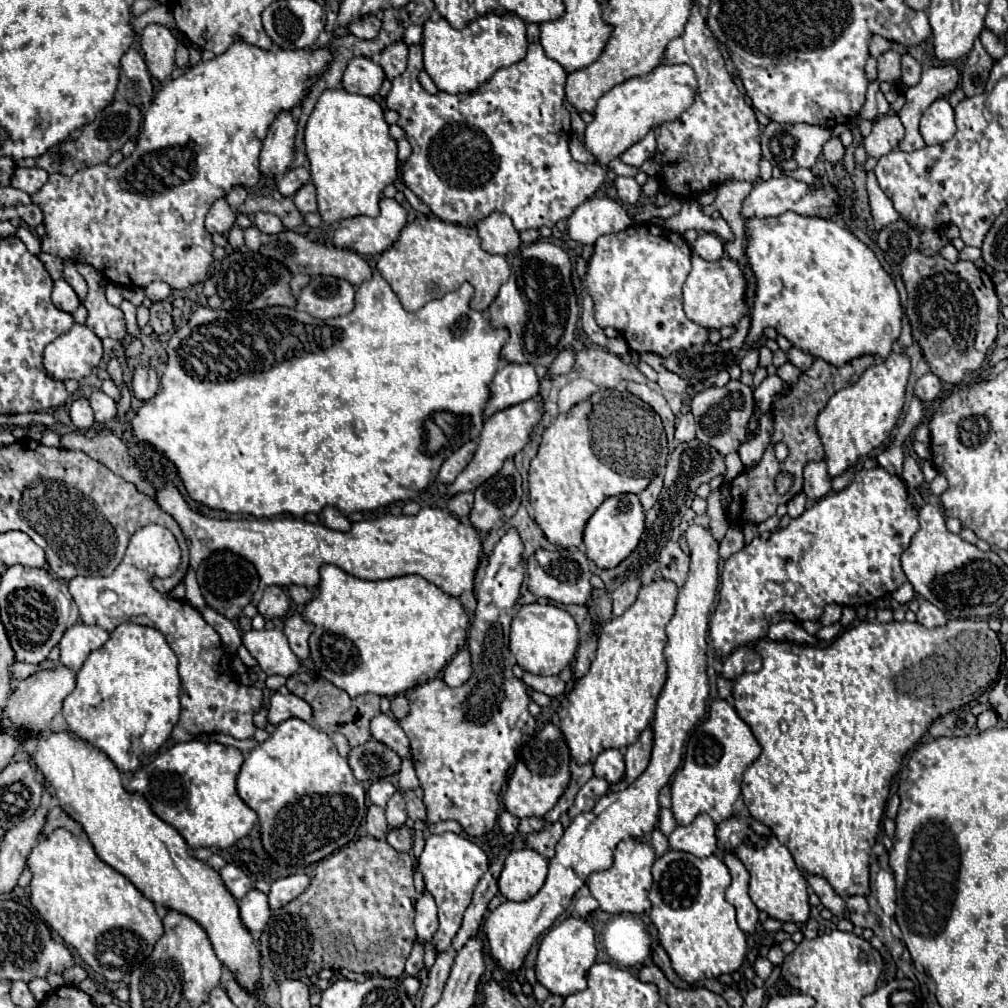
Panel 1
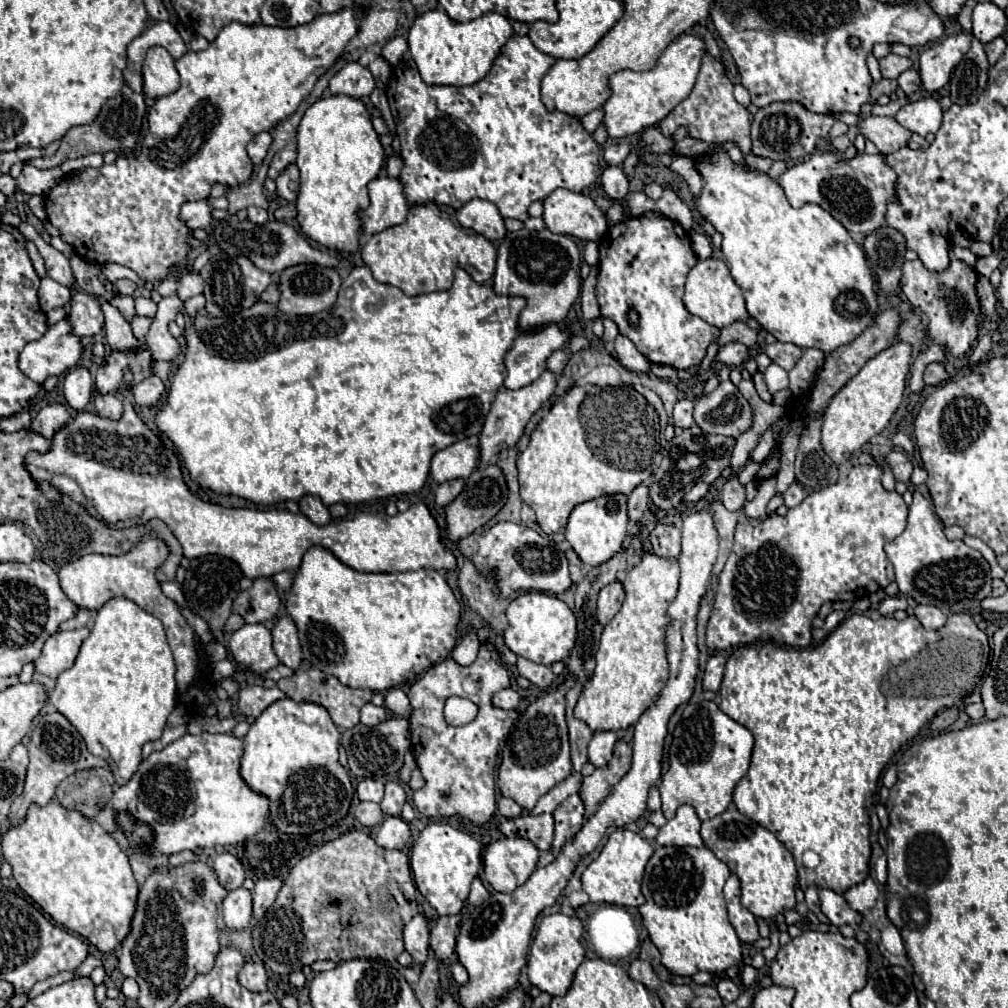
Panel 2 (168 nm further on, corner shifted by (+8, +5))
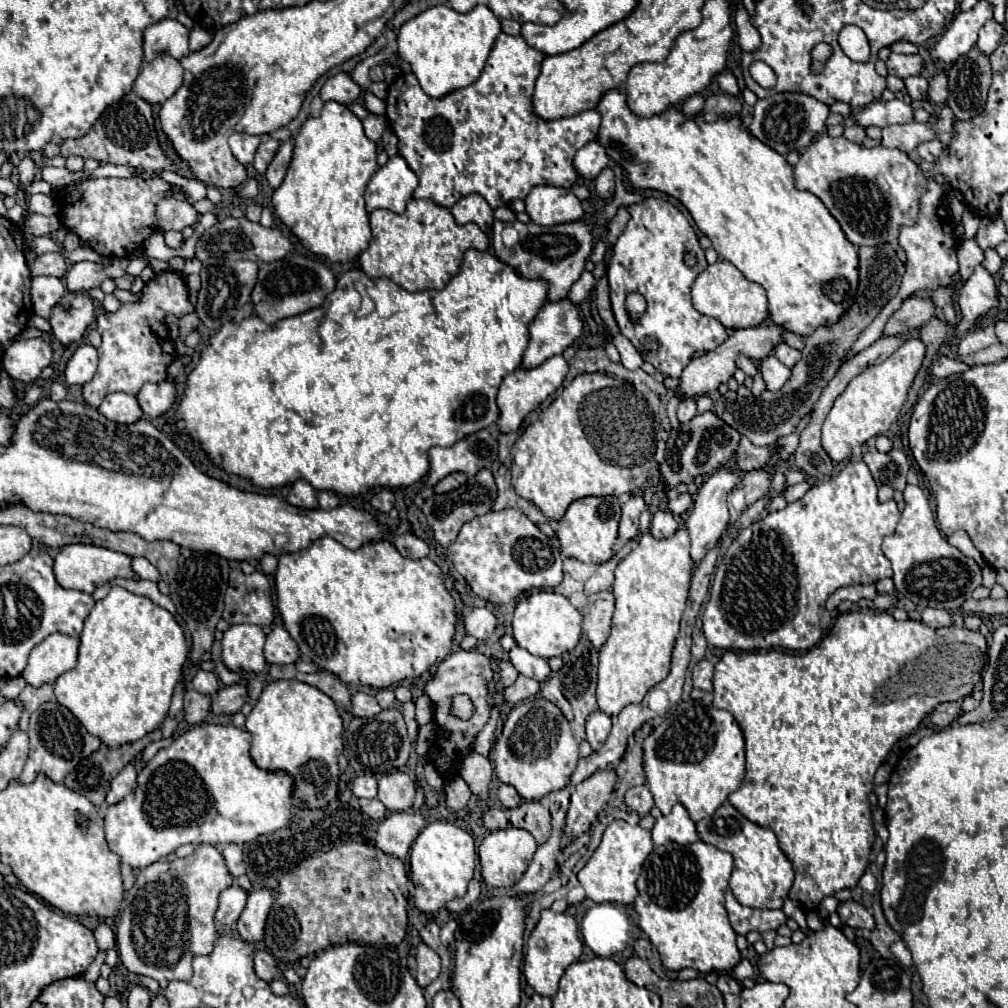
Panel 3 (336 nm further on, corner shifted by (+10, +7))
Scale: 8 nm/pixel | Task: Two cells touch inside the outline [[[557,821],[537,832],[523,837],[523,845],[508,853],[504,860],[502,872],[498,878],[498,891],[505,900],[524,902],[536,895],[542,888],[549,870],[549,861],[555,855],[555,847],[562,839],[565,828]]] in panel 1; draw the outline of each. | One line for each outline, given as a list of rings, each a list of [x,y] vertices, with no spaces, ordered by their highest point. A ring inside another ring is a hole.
[[[557,821],[550,825],[545,825],[545,828],[537,832],[531,832],[523,837],[523,845],[536,852],[540,853],[547,860],[551,860],[555,855],[555,847],[558,841],[562,839],[565,828]]]
[[[522,845],[506,855],[498,878],[498,891],[505,900],[529,900],[542,888],[548,870],[547,858]]]

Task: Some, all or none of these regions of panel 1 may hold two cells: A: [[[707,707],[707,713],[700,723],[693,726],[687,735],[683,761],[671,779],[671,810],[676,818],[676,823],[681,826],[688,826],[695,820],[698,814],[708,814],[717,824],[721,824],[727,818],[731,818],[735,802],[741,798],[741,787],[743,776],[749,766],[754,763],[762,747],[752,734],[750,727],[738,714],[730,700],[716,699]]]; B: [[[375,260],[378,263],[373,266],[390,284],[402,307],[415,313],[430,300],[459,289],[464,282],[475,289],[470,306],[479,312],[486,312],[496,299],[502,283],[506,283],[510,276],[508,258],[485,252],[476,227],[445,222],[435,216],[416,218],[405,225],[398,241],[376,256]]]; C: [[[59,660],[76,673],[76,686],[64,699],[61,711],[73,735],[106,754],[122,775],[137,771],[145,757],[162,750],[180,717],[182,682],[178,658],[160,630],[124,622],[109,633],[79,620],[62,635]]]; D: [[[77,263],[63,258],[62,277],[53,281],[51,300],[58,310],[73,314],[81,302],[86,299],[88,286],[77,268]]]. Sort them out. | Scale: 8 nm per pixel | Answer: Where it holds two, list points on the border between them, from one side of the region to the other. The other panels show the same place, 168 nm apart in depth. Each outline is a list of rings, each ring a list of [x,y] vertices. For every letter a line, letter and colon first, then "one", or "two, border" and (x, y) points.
A: one
B: one
C: two, border (110, 633), (102, 645), (92, 650), (85, 657), (83, 664), (76, 673)
D: two, border (61, 279), (69, 285), (81, 301)

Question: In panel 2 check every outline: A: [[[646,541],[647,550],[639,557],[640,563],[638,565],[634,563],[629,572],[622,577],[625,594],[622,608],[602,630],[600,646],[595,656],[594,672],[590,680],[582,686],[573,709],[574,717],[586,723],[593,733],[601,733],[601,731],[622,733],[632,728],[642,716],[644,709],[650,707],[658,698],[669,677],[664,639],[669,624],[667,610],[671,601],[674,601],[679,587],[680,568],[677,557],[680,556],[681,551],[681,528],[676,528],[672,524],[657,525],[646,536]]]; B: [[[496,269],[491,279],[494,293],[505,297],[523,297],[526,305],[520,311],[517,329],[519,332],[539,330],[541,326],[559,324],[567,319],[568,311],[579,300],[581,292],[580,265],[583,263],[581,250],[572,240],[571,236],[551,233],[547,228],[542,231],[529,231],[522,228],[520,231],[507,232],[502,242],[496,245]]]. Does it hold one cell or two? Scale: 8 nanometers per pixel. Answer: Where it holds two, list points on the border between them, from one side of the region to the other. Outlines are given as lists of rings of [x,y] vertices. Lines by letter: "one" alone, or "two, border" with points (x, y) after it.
A: two, border (646, 550), (658, 556), (676, 560)
B: one

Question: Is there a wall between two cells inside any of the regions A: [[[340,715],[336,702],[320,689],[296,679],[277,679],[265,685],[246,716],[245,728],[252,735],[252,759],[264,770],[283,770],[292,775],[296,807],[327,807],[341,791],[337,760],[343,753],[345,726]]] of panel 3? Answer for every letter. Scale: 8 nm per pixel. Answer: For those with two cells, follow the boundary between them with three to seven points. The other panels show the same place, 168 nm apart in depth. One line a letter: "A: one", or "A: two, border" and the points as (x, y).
A: one

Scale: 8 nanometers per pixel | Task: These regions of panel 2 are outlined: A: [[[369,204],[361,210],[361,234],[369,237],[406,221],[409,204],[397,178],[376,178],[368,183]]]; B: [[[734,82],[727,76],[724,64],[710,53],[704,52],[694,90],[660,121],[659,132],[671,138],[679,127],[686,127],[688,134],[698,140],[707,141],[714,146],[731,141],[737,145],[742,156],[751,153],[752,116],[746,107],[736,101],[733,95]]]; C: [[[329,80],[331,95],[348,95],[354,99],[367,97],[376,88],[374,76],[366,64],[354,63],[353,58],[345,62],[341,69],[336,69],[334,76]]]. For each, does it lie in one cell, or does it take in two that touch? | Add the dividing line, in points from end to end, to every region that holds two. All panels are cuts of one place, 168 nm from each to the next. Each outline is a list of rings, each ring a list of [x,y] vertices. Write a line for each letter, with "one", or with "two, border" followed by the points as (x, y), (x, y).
A: one
B: one
C: one

